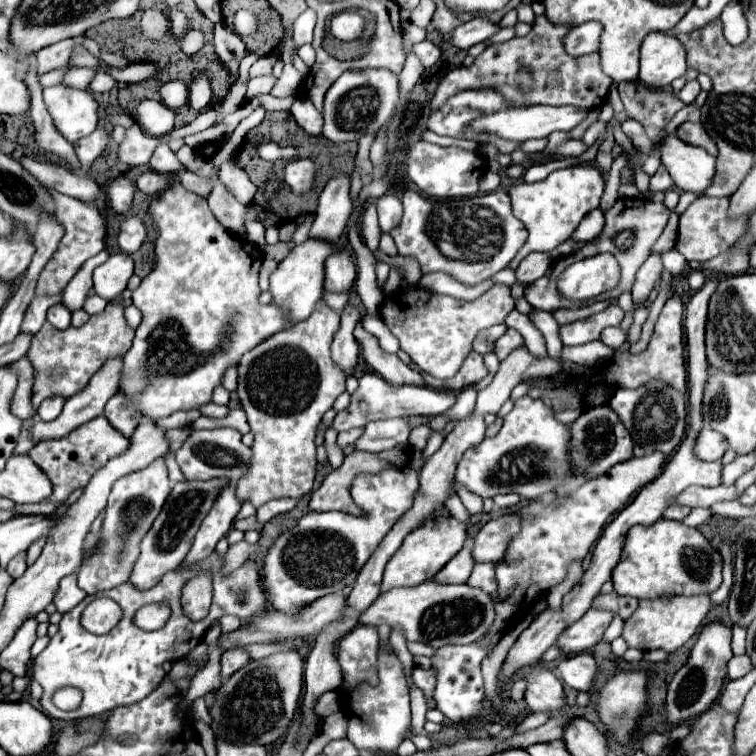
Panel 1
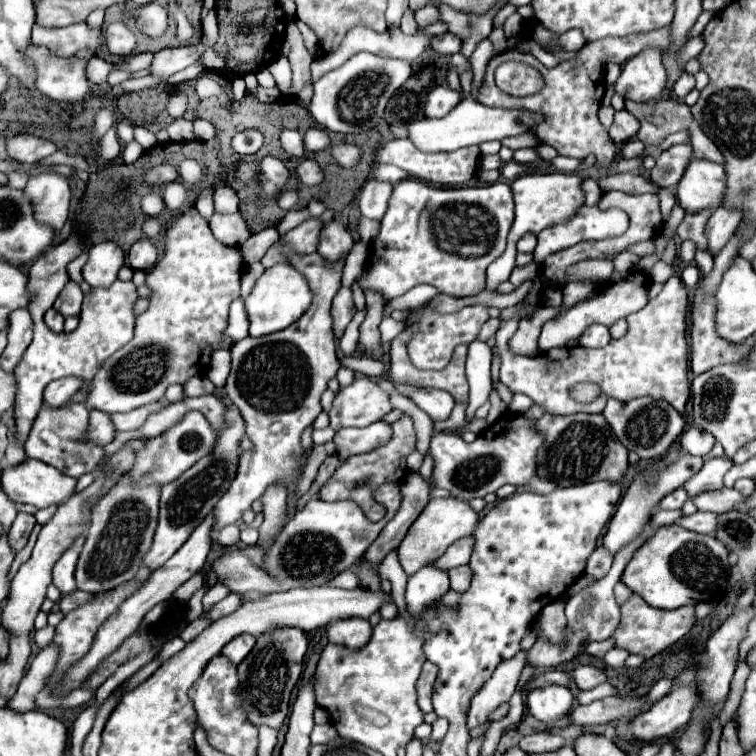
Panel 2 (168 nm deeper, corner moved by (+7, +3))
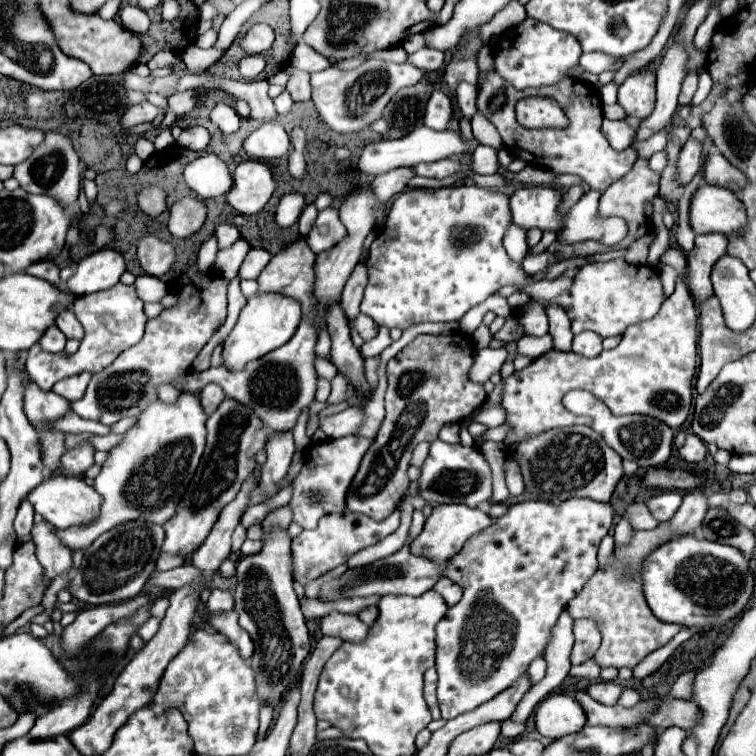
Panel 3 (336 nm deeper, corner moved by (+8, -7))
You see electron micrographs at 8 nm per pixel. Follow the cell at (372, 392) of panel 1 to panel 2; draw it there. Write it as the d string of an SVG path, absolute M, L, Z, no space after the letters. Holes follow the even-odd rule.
M356 374L354 382L342 388L336 398L330 414L330 428L362 428L376 420L382 420L392 410L392 402L386 390L380 384L364 374Z

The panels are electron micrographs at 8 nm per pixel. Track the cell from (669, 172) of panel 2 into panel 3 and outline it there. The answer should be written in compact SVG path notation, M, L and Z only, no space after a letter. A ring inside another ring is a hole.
M691 136L681 150L681 156L679 156L679 164L677 164L679 184L681 186L689 184L691 178L699 172L699 166L701 166L701 142Z

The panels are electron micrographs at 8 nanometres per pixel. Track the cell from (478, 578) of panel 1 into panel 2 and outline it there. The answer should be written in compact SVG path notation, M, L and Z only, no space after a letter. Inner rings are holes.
M458 566L454 570L450 570L450 586L456 592L466 592L470 588L470 566Z

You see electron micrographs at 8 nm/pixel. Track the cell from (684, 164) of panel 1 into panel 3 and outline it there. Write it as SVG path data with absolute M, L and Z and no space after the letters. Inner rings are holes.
M705 184L703 188L699 188L691 200L691 228L695 234L723 234L723 236L735 236L745 228L747 222L747 212L743 202L729 190L725 188L717 188L717 186L709 186Z

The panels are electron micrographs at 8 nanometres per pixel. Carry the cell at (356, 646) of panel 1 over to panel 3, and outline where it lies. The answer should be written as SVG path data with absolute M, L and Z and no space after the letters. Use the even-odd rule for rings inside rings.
M329 612L321 618L321 632L325 636L337 636L345 642L361 642L365 640L369 626L363 624L355 614L343 612Z

